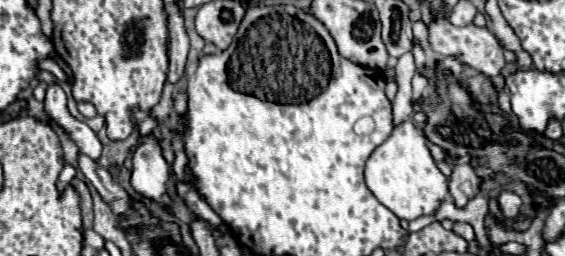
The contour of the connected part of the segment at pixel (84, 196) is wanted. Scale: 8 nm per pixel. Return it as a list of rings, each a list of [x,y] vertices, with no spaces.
[[[73,178],[70,182],[73,186],[79,186],[79,195],[81,197],[81,212],[82,212],[82,223],[84,230],[91,229],[93,226],[93,203],[89,192],[89,189],[85,182]]]

